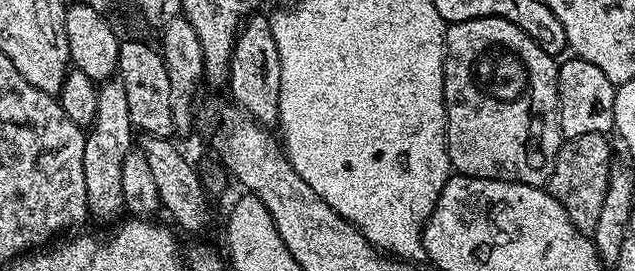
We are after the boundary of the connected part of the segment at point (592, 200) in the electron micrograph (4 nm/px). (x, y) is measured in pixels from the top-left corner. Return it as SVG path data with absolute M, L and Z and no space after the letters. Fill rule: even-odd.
M602 131L581 133L581 137L568 139L559 147L553 161L553 173L546 183L546 190L563 206L569 221L588 237L594 236L597 220L601 217L601 205L605 205L605 193L609 185L609 173L613 166L611 143Z

